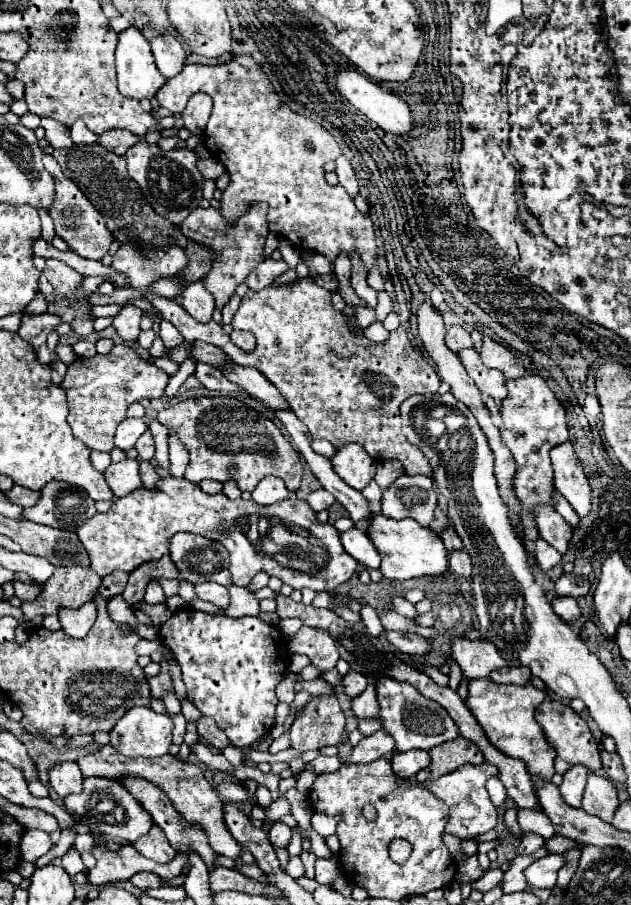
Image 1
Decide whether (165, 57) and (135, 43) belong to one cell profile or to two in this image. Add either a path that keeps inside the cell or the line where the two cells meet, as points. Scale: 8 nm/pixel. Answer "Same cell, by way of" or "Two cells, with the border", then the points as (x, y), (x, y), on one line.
Two cells, with the border (150, 42), (156, 66), (158, 67), (160, 74), (163, 74), (164, 78), (167, 81)

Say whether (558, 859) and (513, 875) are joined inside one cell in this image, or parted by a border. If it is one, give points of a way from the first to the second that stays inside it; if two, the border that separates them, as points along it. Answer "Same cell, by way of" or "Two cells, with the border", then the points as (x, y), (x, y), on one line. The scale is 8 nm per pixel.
Two cells, with the border (528, 888), (524, 876), (524, 870), (532, 862), (535, 862), (537, 859), (547, 856), (549, 853)

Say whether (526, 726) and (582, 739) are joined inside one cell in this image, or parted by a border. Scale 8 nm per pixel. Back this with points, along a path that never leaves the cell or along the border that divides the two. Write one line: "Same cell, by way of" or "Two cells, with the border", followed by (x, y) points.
Two cells, with the border (551, 696), (544, 700), (535, 711), (535, 719), (546, 737), (546, 742), (555, 750), (555, 772)

